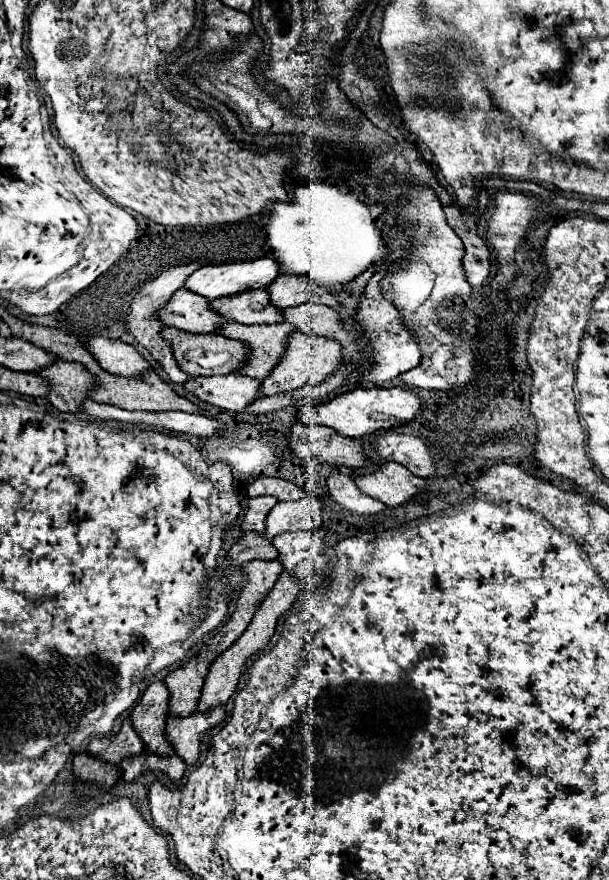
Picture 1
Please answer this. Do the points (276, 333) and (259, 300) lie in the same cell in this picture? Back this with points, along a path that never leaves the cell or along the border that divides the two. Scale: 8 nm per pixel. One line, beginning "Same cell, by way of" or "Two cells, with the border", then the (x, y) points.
Two cells, with the border (226, 321), (235, 321), (240, 322), (241, 324), (248, 325), (271, 325), (280, 324), (286, 321)

